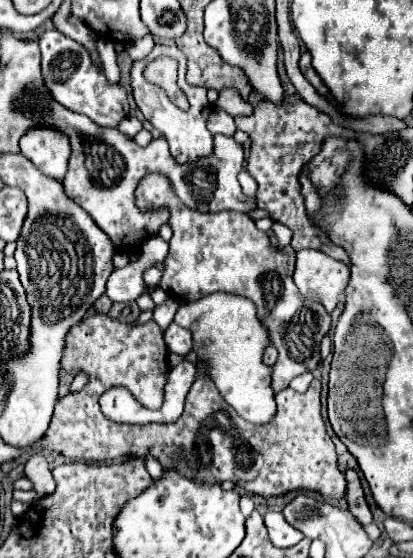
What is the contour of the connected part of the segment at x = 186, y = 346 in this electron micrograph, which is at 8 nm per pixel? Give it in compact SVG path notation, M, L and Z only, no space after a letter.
M170 324L166 334L164 334L164 340L166 340L166 346L168 346L168 352L174 352L174 354L180 354L182 358L186 358L190 352L192 352L192 332L178 326L178 324Z

